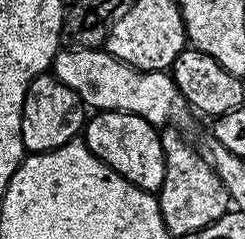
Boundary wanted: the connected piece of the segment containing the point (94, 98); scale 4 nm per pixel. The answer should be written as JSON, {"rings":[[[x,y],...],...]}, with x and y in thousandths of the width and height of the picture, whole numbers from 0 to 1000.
{"rings":[[[420,201],[249,205],[212,255],[204,293],[237,335],[253,335],[253,351],[269,351],[269,368],[286,368],[286,385],[302,385],[343,423],[347,448],[392,469],[531,469],[547,485],[580,485],[580,502],[641,536],[755,536],[792,490],[698,305],[661,293],[567,293],[449,234]]]}

